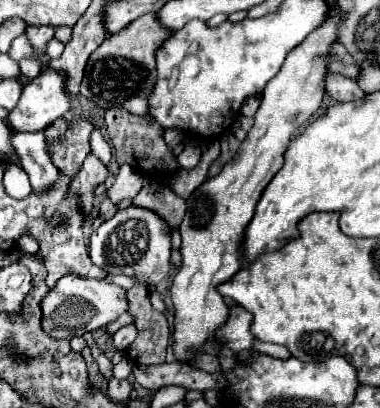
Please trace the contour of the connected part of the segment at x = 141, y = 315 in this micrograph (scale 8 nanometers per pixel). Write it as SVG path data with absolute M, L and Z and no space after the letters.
M135 284L133 288L129 288L127 300L127 312L133 316L133 324L139 330L135 342L125 350L127 358L137 366L163 364L171 336L167 318L151 306L149 288L145 284Z

